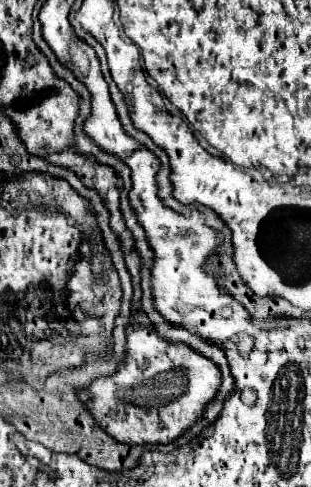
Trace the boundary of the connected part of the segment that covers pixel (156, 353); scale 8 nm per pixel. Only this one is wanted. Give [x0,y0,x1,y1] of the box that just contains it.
[79,288,219,444]

